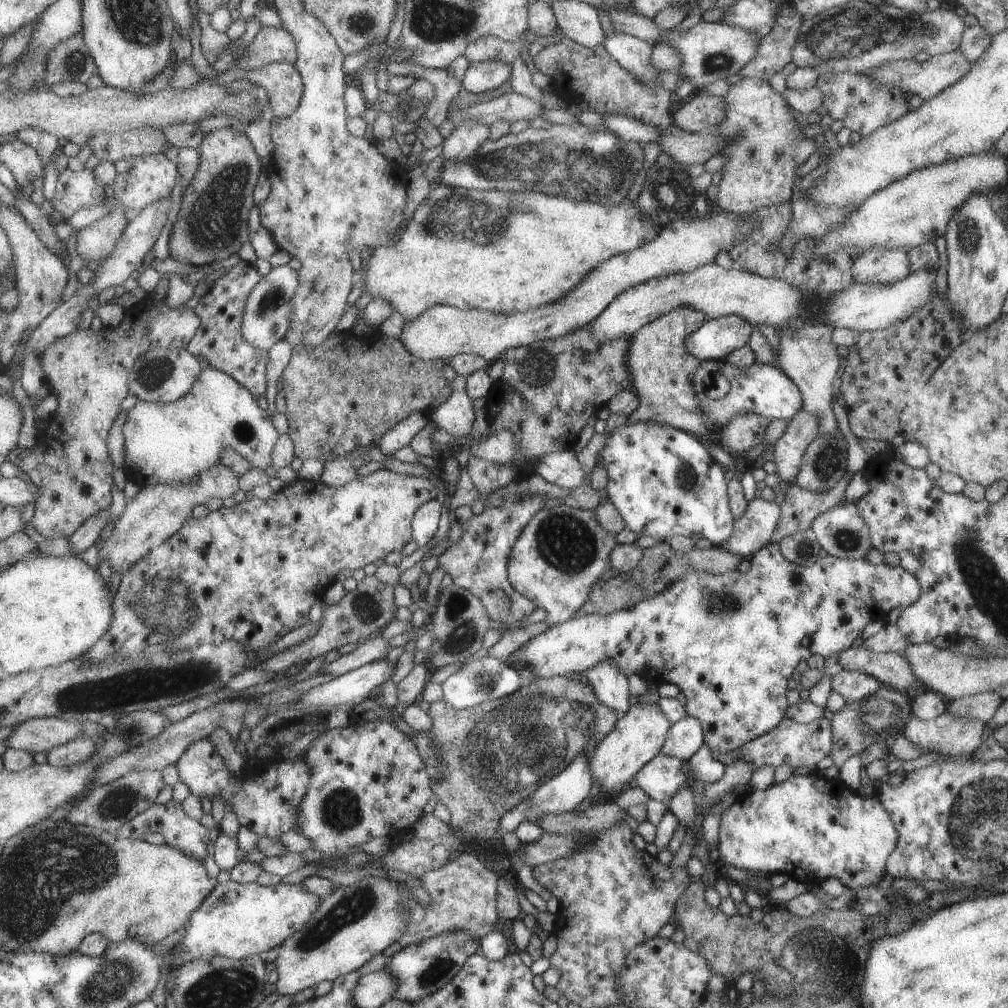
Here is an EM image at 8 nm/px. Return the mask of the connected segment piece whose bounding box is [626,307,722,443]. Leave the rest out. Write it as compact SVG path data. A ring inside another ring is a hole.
M676 307L633 333L628 363L632 374L632 389L638 398L638 405L630 412L626 423L655 421L676 426L702 438L702 441L717 443L722 428L704 425L704 416L698 407L700 402L693 388L693 374L703 361L689 353L685 346L685 340L694 330L699 329L705 320L707 319L701 311Z

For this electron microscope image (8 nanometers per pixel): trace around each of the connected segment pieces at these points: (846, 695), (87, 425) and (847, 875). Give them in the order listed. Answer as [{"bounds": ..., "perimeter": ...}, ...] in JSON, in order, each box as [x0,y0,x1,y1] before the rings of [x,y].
[{"bounds":[830,669,881,702],"perimeter":[[[841,669],[830,678],[830,688],[835,690],[845,702],[855,702],[879,689],[881,683],[871,675]]]},{"bounds":[8,297,201,538],"perimeter":[[[165,297],[157,303],[146,298],[138,304],[127,306],[124,319],[119,326],[102,327],[95,332],[90,329],[77,329],[50,344],[39,356],[49,384],[58,392],[59,408],[53,415],[55,422],[51,430],[55,432],[59,444],[39,444],[35,450],[17,446],[9,453],[8,460],[41,487],[40,498],[36,500],[29,515],[37,532],[44,538],[71,537],[90,516],[111,506],[115,466],[111,460],[108,436],[117,417],[123,412],[121,411],[123,400],[130,394],[129,381],[132,368],[142,354],[153,348],[186,349],[200,324],[201,317],[194,308],[185,304],[176,307],[167,306]]]},{"bounds":[717,772,897,890],"perimeter":[[[810,772],[807,775],[794,776],[790,775],[787,780],[780,783],[773,783],[764,791],[752,789],[738,796],[737,800],[723,812],[720,816],[717,844],[718,844],[718,860],[725,865],[734,866],[738,869],[746,871],[760,871],[761,873],[774,874],[783,873],[788,877],[793,877],[804,885],[819,886],[828,876],[833,876],[840,880],[846,890],[858,889],[869,885],[877,885],[881,878],[881,872],[885,872],[887,858],[892,854],[895,846],[895,838],[897,838],[896,828],[893,828],[891,816],[884,809],[883,803],[873,794],[870,797],[861,797],[857,792],[853,792],[848,786],[840,781],[836,774]]]}]

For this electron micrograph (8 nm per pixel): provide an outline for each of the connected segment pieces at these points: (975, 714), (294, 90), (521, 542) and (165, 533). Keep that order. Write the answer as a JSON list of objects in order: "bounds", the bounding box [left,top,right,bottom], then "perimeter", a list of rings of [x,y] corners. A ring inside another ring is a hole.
[{"bounds":[946,692,1003,724],"perimeter":[[[984,692],[946,701],[947,710],[956,719],[969,717],[987,724],[1003,699],[996,692]]]},{"bounds":[251,63,303,117],"perimeter":[[[269,63],[253,69],[251,76],[254,84],[268,92],[275,117],[289,116],[298,107],[303,87],[294,63]]]},{"bounds":[507,504,615,626],"perimeter":[[[557,504],[536,510],[520,530],[507,562],[508,581],[519,594],[547,613],[548,626],[571,619],[588,598],[599,574],[607,568],[607,554],[615,546],[610,532],[603,530],[593,511]]]},{"bounds":[99,463,239,574],"perimeter":[[[219,463],[204,470],[188,483],[161,483],[144,486],[129,501],[125,511],[114,524],[113,532],[103,543],[99,543],[99,554],[109,562],[114,571],[125,574],[137,561],[143,560],[157,545],[164,543],[192,516],[197,505],[204,505],[209,498],[231,498],[239,490],[239,474],[233,468]]]}]

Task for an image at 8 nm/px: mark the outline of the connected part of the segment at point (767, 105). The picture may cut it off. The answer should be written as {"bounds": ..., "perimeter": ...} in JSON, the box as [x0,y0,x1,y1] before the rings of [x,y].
{"bounds":[710,77,815,214],"perimeter":[[[745,77],[732,84],[723,98],[726,102],[726,116],[719,125],[710,129],[730,140],[721,152],[731,158],[719,170],[722,178],[715,197],[717,208],[728,214],[747,214],[760,207],[789,203],[792,200],[791,186],[794,186],[793,170],[803,164],[811,152],[815,152],[815,140],[805,139],[800,134],[800,127],[793,121],[783,96],[773,92],[768,81]]]}

